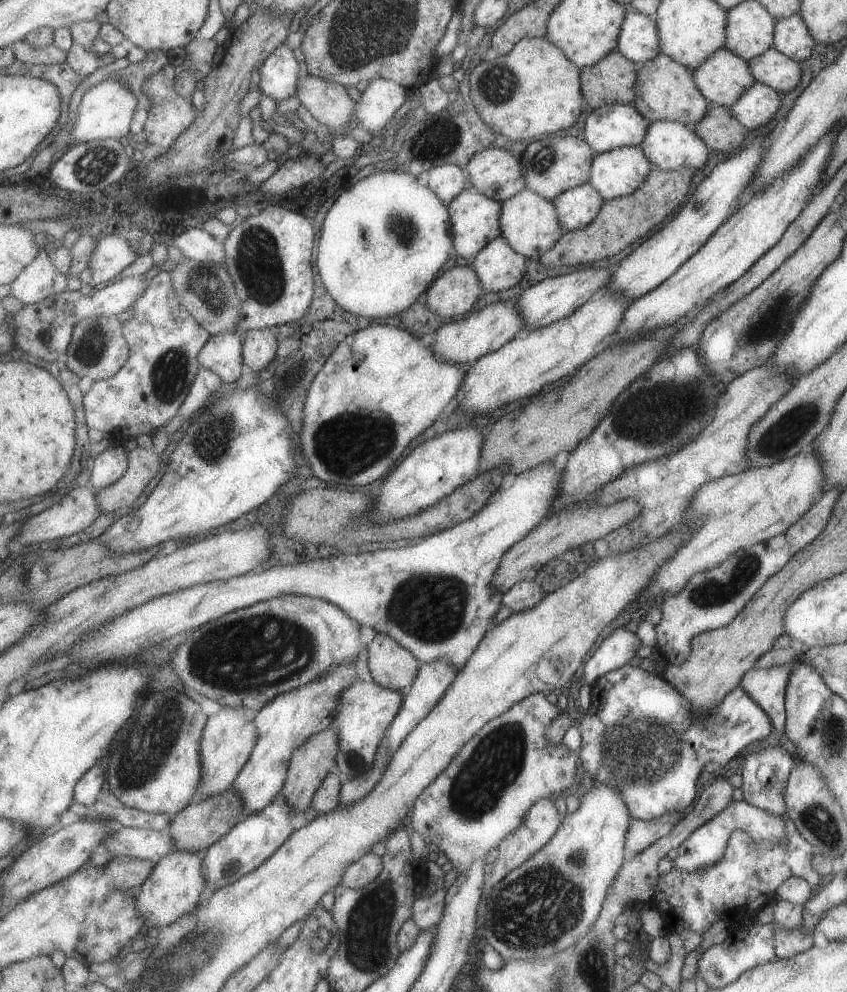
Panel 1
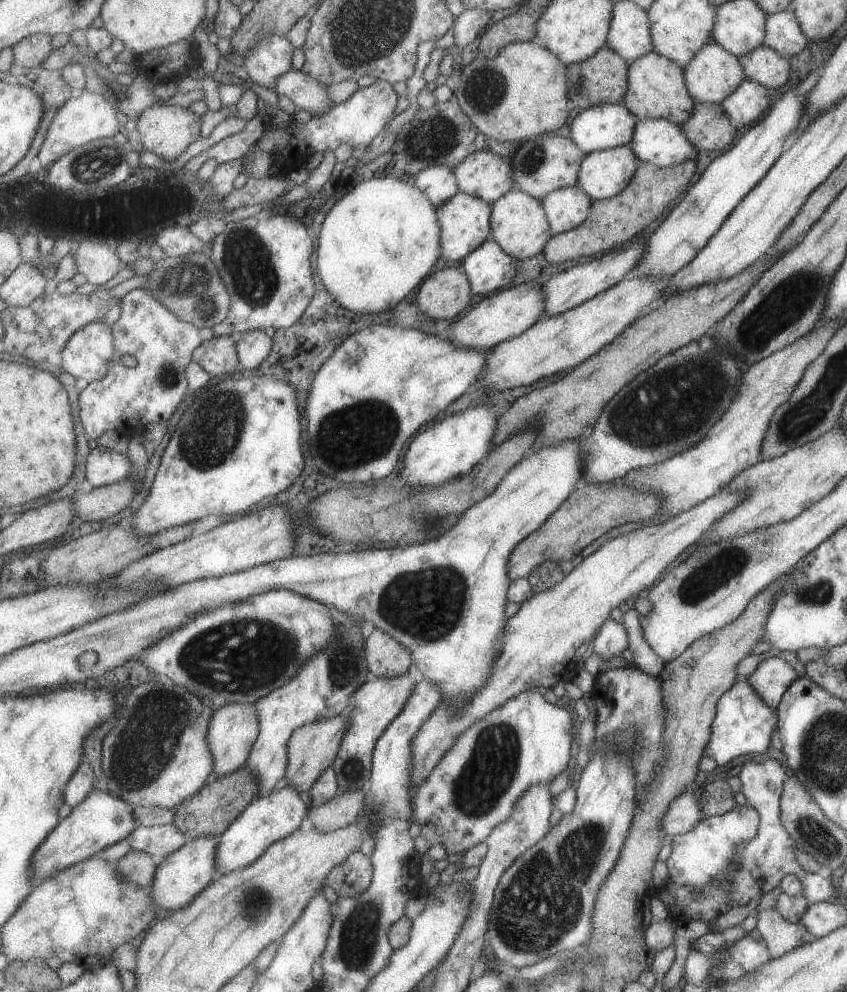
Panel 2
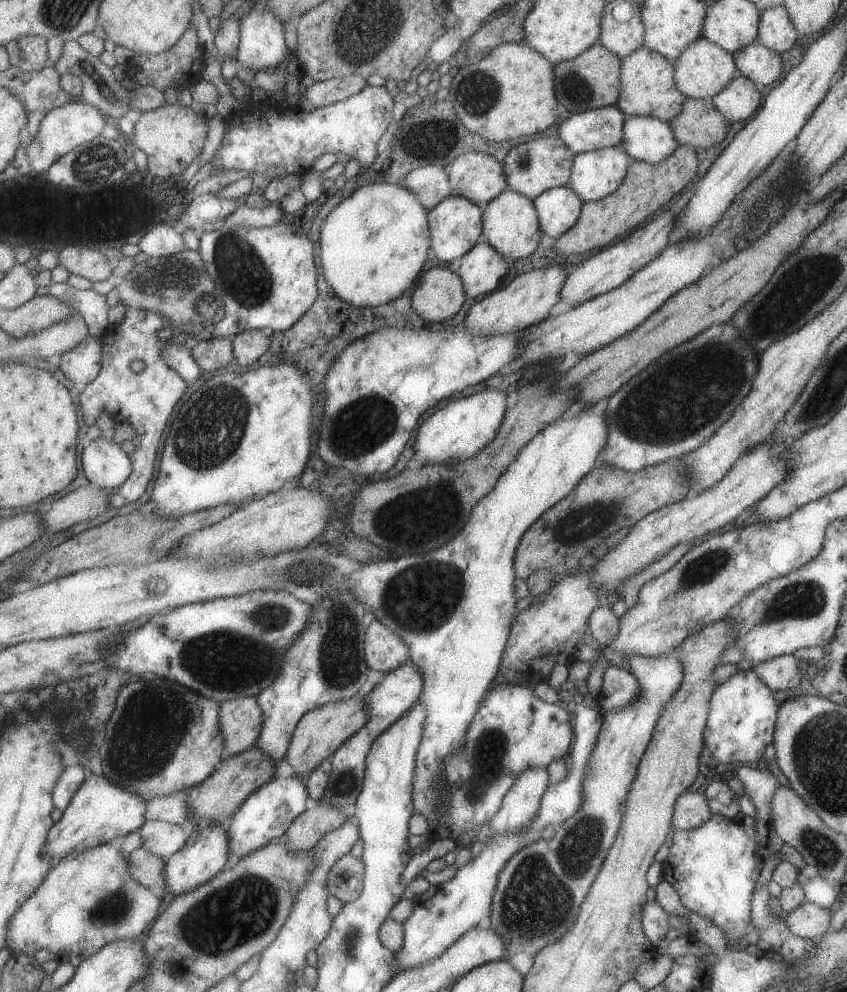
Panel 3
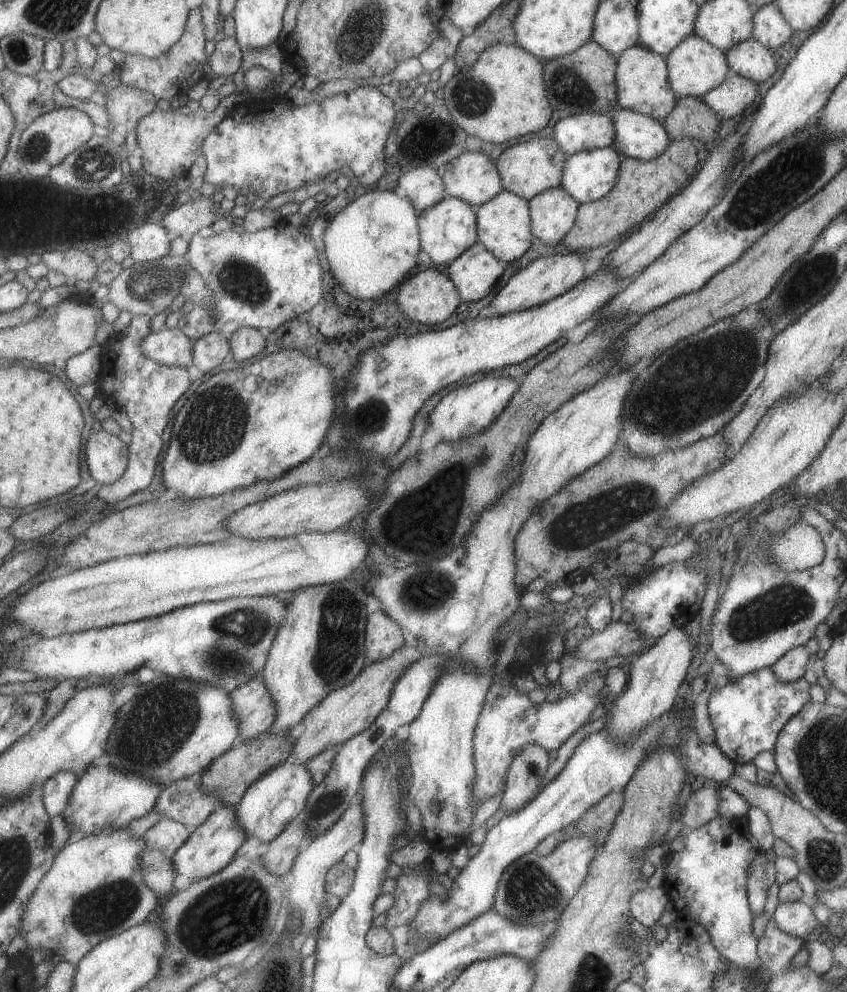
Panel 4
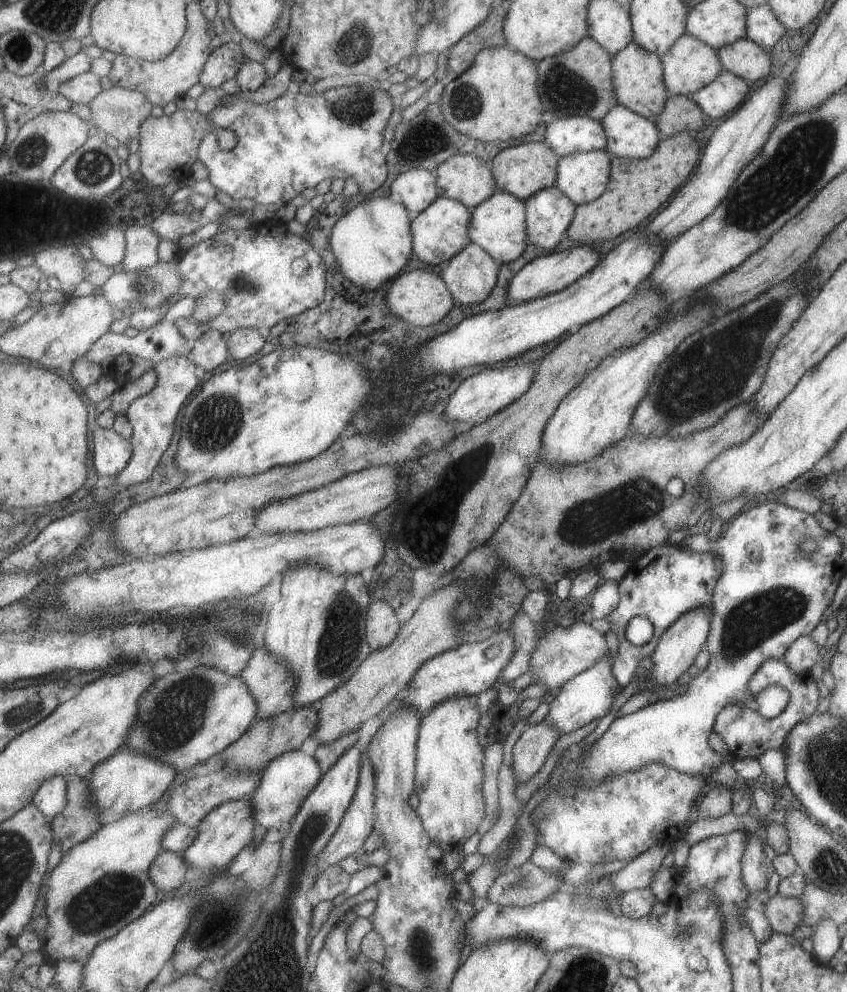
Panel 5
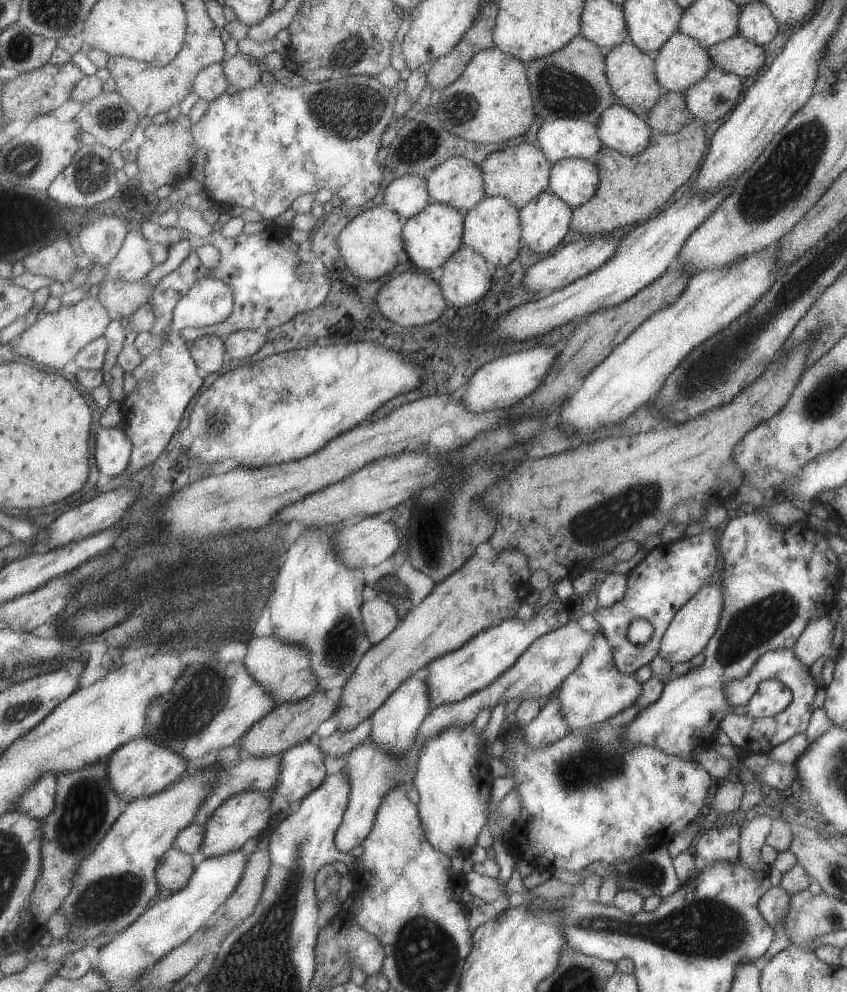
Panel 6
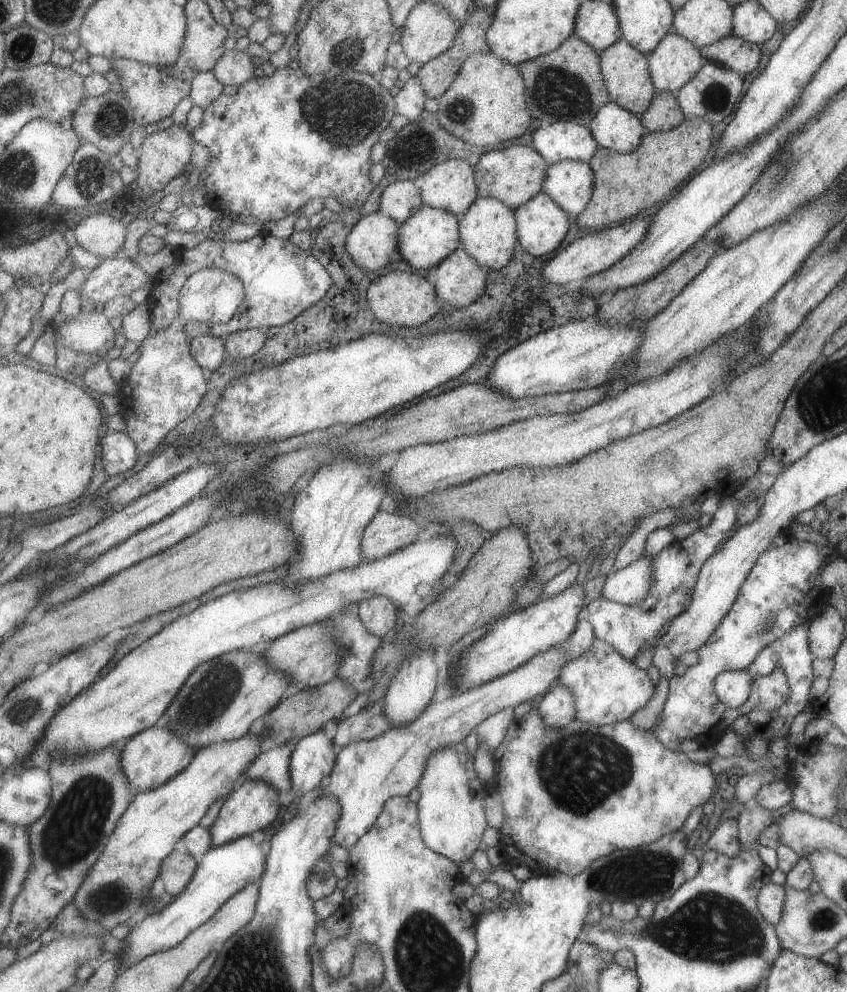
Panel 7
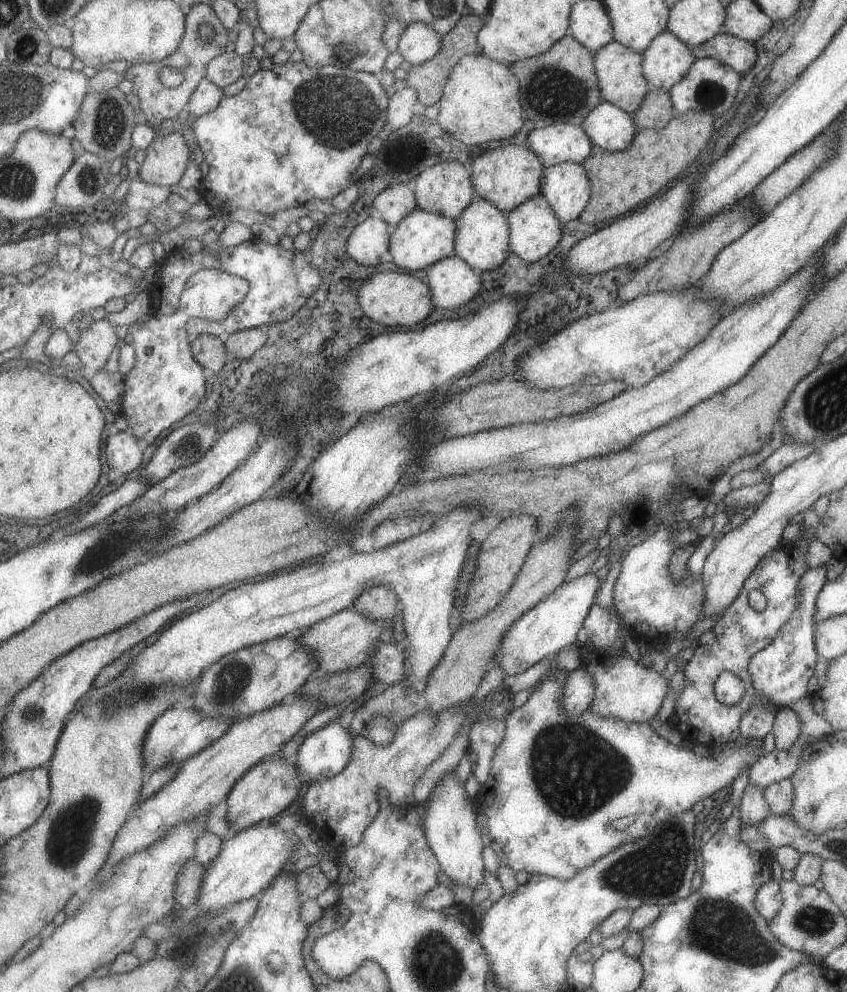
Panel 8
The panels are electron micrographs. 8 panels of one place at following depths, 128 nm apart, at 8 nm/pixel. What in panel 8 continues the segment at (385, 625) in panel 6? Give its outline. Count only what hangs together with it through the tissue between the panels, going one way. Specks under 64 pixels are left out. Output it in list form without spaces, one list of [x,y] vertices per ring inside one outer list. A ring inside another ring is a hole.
[[[377,584],[365,590],[354,608],[375,621],[394,621],[399,600],[393,587]]]

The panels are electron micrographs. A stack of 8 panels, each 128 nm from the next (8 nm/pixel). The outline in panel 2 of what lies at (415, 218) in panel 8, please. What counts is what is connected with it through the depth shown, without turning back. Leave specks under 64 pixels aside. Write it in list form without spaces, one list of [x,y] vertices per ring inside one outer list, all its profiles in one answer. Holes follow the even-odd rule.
[[[463,191],[439,207],[438,215],[442,226],[442,254],[450,260],[459,262],[484,245],[485,241],[493,240],[492,212],[492,203]]]

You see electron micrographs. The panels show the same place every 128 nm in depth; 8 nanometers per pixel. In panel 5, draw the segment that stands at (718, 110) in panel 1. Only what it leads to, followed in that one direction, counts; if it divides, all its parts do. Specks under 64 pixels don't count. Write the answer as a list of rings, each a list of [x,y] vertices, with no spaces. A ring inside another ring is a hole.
[[[666,92],[664,109],[658,114],[655,124],[662,137],[670,137],[683,131],[693,133],[703,130],[701,109],[688,95],[674,95]]]

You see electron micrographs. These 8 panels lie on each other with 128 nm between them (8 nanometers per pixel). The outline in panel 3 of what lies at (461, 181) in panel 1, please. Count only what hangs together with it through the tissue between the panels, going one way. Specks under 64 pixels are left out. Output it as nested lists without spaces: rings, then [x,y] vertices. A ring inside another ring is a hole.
[[[427,166],[427,168],[419,168],[415,172],[411,172],[403,181],[402,185],[409,188],[417,198],[421,200],[421,204],[429,210],[435,208],[437,204],[445,201],[445,198],[455,194],[454,188],[445,168],[441,166]]]

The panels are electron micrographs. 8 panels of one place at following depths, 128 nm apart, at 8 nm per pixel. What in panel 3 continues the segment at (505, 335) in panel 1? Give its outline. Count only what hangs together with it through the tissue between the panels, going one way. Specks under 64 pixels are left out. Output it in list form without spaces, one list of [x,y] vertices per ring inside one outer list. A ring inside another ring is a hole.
[[[569,265],[561,268],[561,266],[552,266],[549,268],[535,269],[531,272],[519,275],[513,279],[505,288],[497,289],[488,294],[483,300],[476,302],[469,310],[469,316],[465,319],[465,328],[467,330],[475,330],[479,334],[509,334],[509,332],[517,332],[523,330],[527,326],[538,325],[541,321],[549,318],[551,308],[563,298],[563,290],[565,281],[568,280]]]

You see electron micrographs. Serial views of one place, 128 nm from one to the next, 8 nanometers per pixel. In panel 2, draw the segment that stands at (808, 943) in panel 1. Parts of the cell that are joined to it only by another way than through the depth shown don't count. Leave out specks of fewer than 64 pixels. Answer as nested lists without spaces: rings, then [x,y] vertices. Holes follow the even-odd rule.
[[[775,908],[761,910],[755,913],[755,918],[756,928],[765,941],[771,959],[779,958],[786,952],[816,939],[801,923],[787,922]]]

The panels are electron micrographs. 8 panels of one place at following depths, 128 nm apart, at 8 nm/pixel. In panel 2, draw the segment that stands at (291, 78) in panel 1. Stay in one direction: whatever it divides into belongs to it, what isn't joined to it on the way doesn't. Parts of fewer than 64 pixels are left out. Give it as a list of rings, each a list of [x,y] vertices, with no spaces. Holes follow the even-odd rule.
[[[267,34],[245,59],[251,82],[276,90],[278,81],[293,70],[295,45],[281,35]]]

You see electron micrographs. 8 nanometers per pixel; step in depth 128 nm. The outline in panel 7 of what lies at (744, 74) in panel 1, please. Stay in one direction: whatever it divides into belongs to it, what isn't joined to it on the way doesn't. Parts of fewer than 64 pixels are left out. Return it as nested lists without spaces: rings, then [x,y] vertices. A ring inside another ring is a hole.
[[[675,31],[663,36],[647,57],[654,88],[672,94],[689,82],[707,61],[696,46]]]

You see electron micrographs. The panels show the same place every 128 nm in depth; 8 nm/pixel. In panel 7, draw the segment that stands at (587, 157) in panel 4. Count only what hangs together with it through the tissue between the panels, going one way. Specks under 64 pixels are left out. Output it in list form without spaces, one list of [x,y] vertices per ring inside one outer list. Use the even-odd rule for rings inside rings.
[[[566,160],[548,165],[543,192],[576,218],[591,200],[594,185],[595,175],[589,163]]]

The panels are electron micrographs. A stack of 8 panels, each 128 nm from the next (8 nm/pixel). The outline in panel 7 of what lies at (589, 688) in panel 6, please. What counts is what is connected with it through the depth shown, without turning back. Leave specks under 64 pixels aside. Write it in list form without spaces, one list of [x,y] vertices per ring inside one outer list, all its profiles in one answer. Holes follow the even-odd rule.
[[[595,636],[579,658],[563,667],[559,683],[569,687],[576,696],[576,720],[593,725],[628,720],[633,713],[648,704],[655,688],[644,669],[639,669],[633,661],[625,660],[611,645]]]

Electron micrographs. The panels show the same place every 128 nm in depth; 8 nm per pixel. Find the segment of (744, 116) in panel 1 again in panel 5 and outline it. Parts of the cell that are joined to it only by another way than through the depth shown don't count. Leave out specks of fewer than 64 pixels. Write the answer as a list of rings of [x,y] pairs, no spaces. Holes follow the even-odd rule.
[[[723,70],[707,86],[696,90],[690,98],[695,101],[705,117],[717,119],[725,116],[727,112],[734,112],[749,94],[747,90],[749,90],[749,83],[746,80],[734,75],[732,72]]]

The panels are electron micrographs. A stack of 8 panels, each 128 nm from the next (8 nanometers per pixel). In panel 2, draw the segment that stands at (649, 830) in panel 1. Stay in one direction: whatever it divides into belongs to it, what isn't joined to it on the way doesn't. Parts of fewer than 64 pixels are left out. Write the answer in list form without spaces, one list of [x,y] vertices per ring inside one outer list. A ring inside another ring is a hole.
[[[687,788],[669,803],[661,817],[660,827],[668,840],[672,835],[687,832],[701,818],[700,806],[693,798],[691,788]]]

